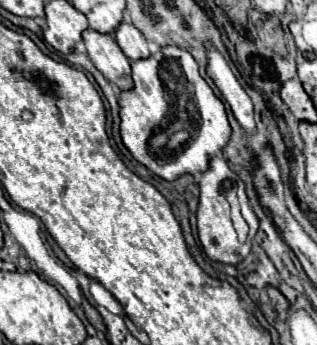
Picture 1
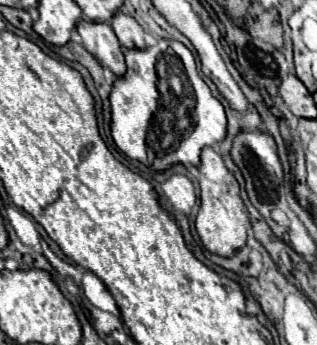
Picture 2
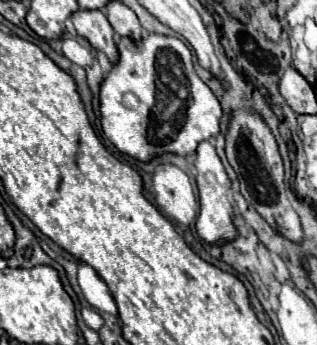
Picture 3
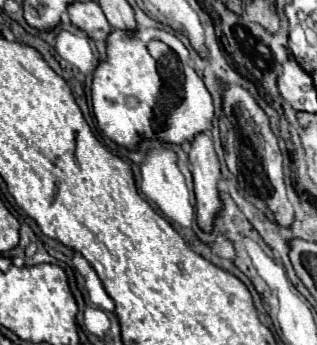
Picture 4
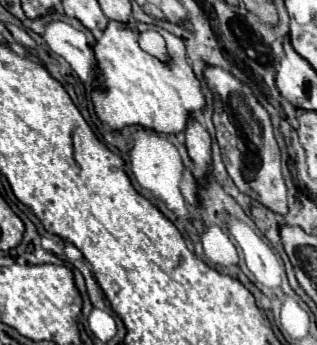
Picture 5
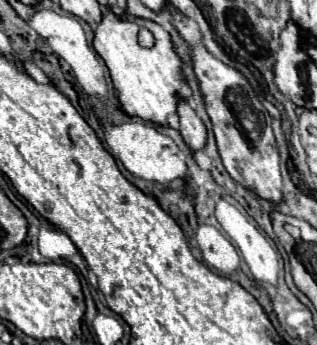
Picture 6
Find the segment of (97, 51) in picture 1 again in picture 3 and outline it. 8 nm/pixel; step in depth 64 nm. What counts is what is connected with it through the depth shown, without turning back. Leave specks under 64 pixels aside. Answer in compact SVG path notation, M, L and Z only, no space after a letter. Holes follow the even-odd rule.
M78 10L72 14L74 28L78 36L90 42L92 48L98 52L104 52L112 64L118 62L118 48L116 48L116 34L104 16L104 12L98 10Z

